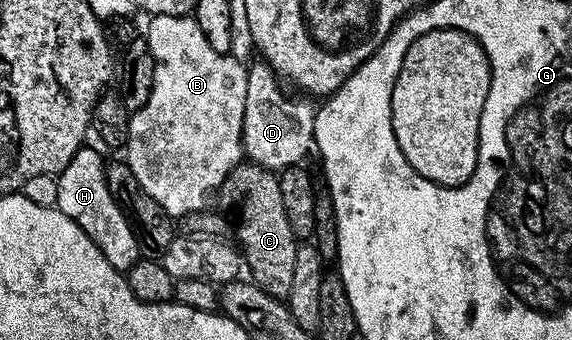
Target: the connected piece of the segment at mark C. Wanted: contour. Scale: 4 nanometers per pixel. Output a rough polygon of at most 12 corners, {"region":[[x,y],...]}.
{"region":[[239,162],[237,243],[249,279],[289,297],[300,240],[277,175]]}

